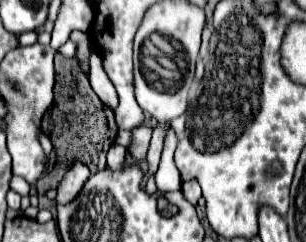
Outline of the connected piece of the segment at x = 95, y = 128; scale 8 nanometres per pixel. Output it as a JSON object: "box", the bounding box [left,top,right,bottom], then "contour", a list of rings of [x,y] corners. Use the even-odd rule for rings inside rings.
{"box":[35,54,117,194],"contour":[[[61,54],[55,56],[55,90],[57,90],[55,102],[51,110],[47,110],[47,118],[51,122],[49,138],[53,142],[57,160],[51,174],[47,174],[37,182],[35,188],[39,194],[45,194],[47,190],[57,188],[59,180],[63,178],[65,170],[73,160],[81,160],[85,166],[91,168],[91,172],[103,168],[109,144],[117,134],[117,124],[115,124],[115,118],[111,116],[111,110],[105,110],[105,104],[91,90],[87,76],[79,70],[77,60],[63,58]]]}

